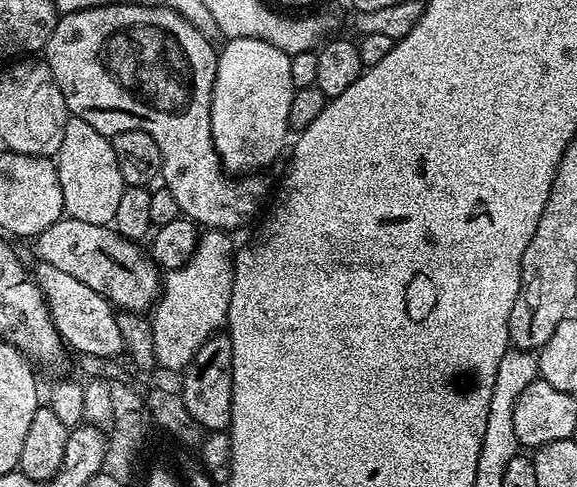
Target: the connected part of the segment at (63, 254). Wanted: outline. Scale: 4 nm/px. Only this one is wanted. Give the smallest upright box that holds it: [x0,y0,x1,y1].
[36,216,162,312]

